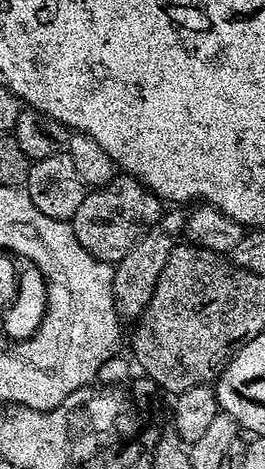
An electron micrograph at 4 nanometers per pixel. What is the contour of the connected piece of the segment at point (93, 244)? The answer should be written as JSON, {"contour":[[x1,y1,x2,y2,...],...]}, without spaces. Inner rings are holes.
{"contour":[[117,173,107,187,89,190,70,221,82,249,103,263,118,264,136,242,160,220,162,200,133,175]]}

